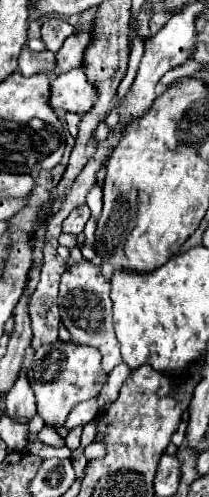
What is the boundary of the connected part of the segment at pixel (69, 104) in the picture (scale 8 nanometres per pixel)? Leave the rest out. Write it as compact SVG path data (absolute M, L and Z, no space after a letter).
M73 69L69 73L61 73L51 83L49 105L53 109L71 111L71 113L87 113L97 101L97 91L89 85L83 69Z

